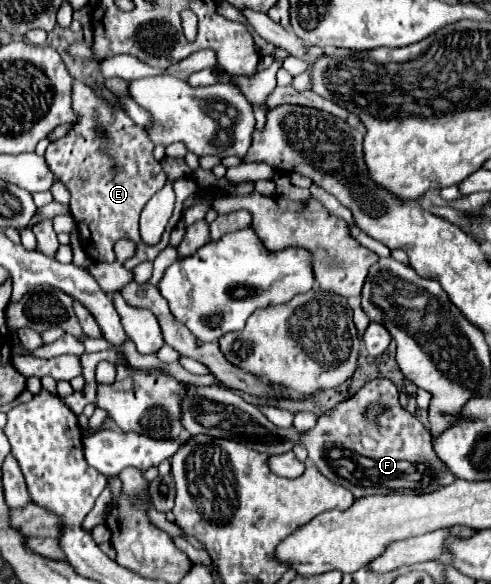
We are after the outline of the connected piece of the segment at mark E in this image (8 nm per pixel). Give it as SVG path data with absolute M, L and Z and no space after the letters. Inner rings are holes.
M78 80L72 84L72 110L78 116L76 122L64 138L46 148L44 160L52 174L70 190L70 214L76 222L84 250L94 262L114 262L114 244L120 238L130 238L138 244L138 258L126 260L124 268L134 270L140 262L152 262L168 246L170 232L182 218L184 200L202 194L200 184L194 178L180 178L174 182L176 208L170 224L166 226L158 244L144 244L138 232L140 212L146 202L166 184L166 174L162 172L160 162L156 162L152 156L154 144L148 140L148 136L144 136L144 128L136 126L126 112Z

